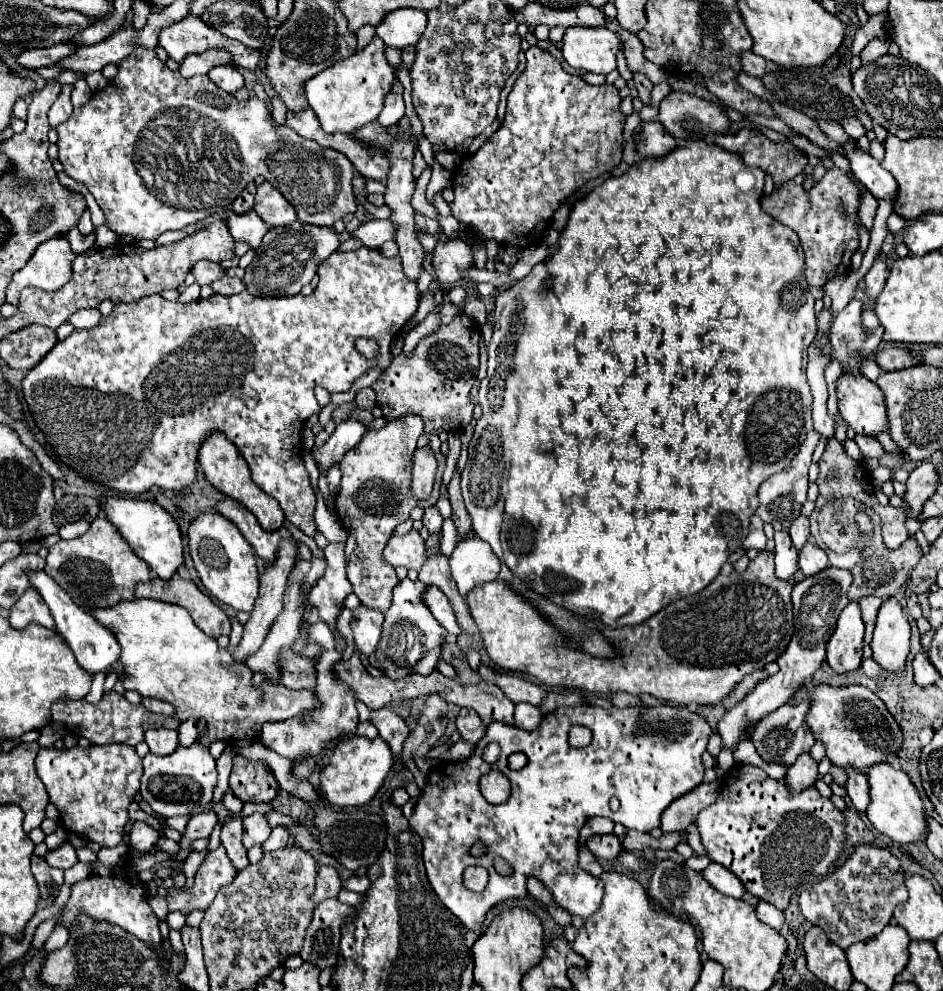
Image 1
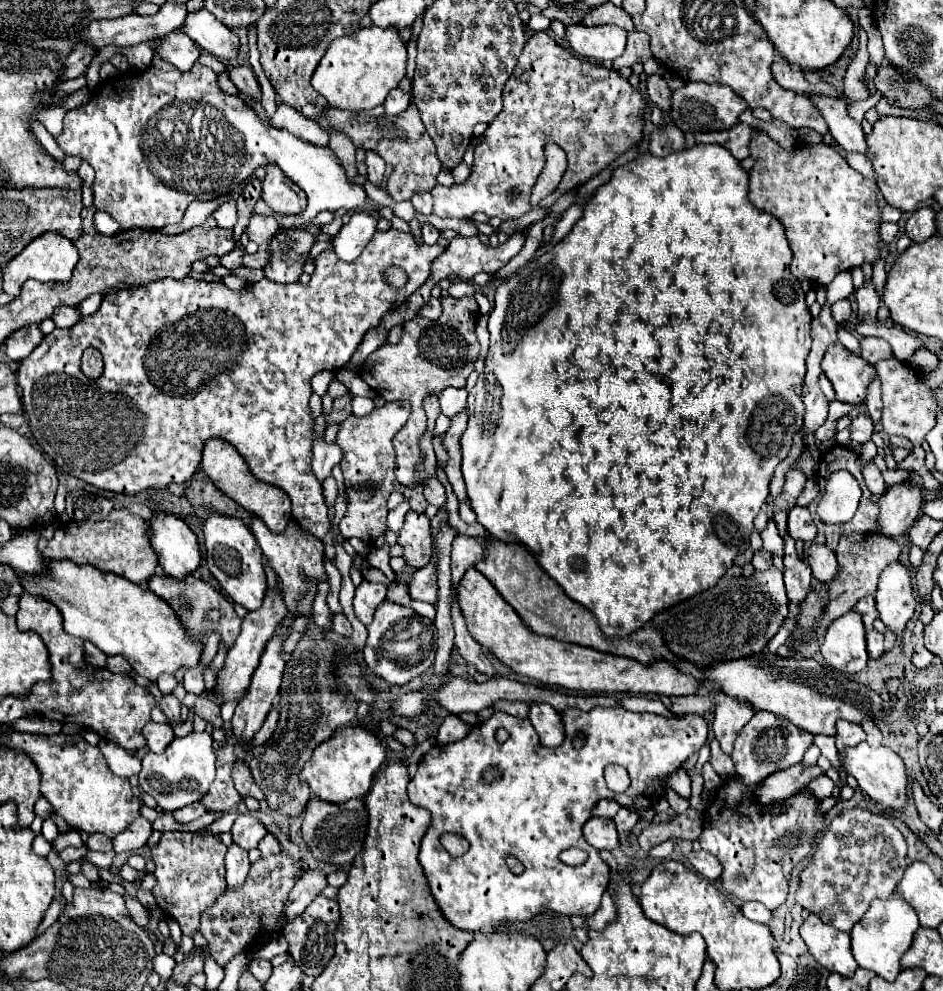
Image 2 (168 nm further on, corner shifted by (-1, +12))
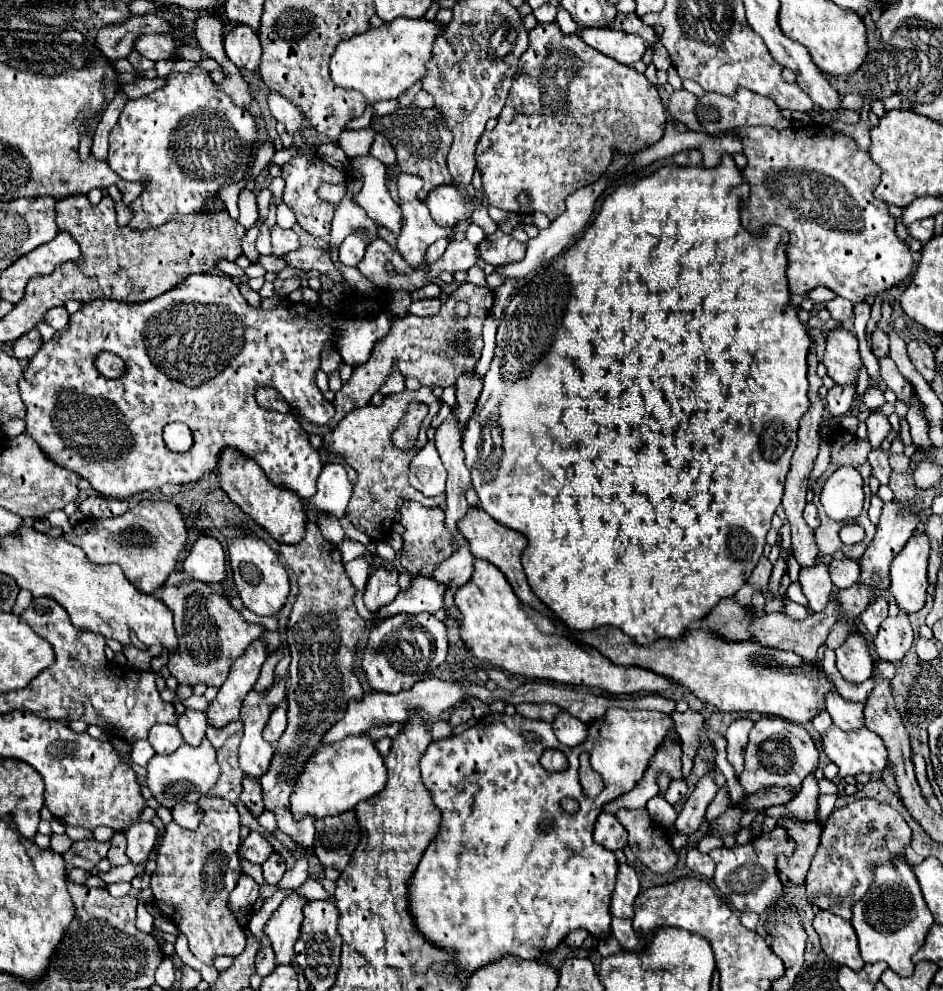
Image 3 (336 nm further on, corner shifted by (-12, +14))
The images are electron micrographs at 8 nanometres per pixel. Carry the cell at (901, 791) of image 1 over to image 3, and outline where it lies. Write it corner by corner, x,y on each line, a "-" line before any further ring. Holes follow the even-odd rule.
832,724
820,736
820,742
824,754
840,768
842,776
856,776
862,772
878,776
888,764
888,752
882,738
866,726
846,732

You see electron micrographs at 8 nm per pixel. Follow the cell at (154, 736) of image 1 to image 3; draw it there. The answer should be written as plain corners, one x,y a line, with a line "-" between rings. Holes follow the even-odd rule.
154,724
150,730
148,742
152,744
156,754
170,754
180,748
184,738
178,732
178,728
172,724

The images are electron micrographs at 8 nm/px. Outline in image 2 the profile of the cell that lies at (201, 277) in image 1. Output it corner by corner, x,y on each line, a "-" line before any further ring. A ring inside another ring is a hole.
231,250
231,252
227,252
227,254
223,254
221,258
219,258
219,262
225,266
225,268
229,268
229,270
233,270
233,268
237,268
237,266
243,266
241,264
241,258
243,258
243,250

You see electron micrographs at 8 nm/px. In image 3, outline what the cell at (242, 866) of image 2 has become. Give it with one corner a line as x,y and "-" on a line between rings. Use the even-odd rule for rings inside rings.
242,874
236,888
230,894
230,912
244,928
252,918
252,904
256,900
258,900
258,884
250,876

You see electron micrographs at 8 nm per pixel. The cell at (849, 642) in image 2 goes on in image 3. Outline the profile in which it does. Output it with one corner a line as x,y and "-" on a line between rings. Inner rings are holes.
852,634
836,650
836,664
844,680
852,684
862,684
872,676
872,658
866,648
866,638

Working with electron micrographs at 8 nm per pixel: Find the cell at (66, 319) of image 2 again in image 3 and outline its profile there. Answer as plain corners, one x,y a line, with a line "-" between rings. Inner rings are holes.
54,308
46,312
46,318
42,318
48,326
52,326
56,332
62,332
68,326
68,312
64,308

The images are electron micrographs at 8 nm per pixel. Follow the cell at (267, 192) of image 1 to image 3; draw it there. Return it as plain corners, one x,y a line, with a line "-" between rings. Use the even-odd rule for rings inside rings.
296,156
292,162
282,166
282,178
286,180
286,188
284,188
284,204
296,214
298,224
312,236
316,238
326,238
330,234
330,222
334,216
334,204
324,202
318,198
318,188
322,182
328,184
342,184
346,180
346,174
340,172
338,168
326,164
324,160
320,160
318,156

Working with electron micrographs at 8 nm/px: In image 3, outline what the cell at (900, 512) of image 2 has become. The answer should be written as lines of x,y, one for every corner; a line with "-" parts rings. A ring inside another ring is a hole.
894,500
884,504
880,524
876,526
876,536
860,560
860,568
862,568
860,586
870,586
874,590
876,598
888,590
888,586
890,586
890,562
904,548
904,544
908,542
908,538
912,536
912,532
916,530
916,524
918,524
918,516
902,512
902,508
904,506
894,502

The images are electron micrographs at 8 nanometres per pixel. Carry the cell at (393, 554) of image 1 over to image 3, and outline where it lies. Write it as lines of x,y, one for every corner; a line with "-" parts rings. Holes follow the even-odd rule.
402,502
400,524
404,526
404,546
400,552
400,562
412,576
430,576
440,562
454,554
454,548
450,546
450,530
446,530
444,512
440,508
426,508
418,502

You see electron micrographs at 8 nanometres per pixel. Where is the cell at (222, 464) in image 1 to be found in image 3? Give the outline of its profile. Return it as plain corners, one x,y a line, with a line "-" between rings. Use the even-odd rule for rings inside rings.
228,448
220,456
218,474
220,474
220,486
230,496
230,500
238,504
240,510
248,514
254,522
258,522
258,526
262,526
276,542
296,544
304,538
306,512
304,512
302,500
298,498
296,492
272,484
264,474
264,470
252,458
244,456
238,450

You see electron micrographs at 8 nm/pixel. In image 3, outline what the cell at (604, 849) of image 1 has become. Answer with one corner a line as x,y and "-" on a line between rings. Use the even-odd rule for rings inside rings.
600,812
594,826
594,840
606,850
620,850
626,846
626,830
614,814

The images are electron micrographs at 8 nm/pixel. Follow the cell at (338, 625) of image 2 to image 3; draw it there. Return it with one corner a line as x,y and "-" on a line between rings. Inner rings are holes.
308,522
302,542
294,546
282,544
280,552
286,558
286,564
298,576
300,594
294,602
286,632
292,654
290,678
286,688
288,728
278,742
272,766
262,776
260,786
264,794
264,808
276,816
278,828
288,834
298,848
306,850
314,844
314,820
304,818
302,822
296,822
290,814
288,798
294,788
296,774
300,774
304,762
320,746
320,740
332,726
332,722
338,722
342,718
350,700
362,700
364,690
354,674
354,652
366,622
356,612
356,588
352,586
342,566
340,550
322,536
318,526

